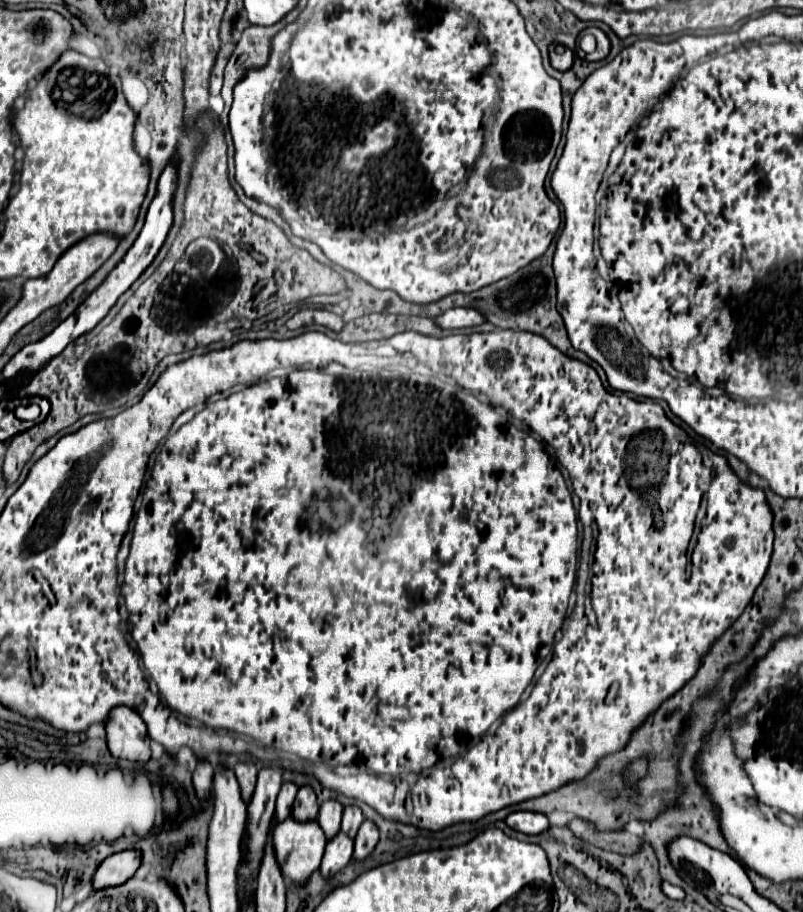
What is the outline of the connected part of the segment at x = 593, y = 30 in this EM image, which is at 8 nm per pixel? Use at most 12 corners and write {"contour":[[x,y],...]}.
{"contour":[[587,27],[597,49],[585,61],[603,61],[609,55],[609,39],[601,29]]}

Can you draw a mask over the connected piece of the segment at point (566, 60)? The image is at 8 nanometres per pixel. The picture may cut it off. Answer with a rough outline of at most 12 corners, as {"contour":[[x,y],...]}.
{"contour":[[549,47],[549,61],[557,71],[567,71],[573,65],[573,51],[555,51]]}

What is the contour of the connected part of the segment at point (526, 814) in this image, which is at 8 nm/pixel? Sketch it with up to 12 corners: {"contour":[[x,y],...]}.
{"contour":[[515,811],[505,817],[511,829],[525,835],[543,833],[547,817],[533,811]]}

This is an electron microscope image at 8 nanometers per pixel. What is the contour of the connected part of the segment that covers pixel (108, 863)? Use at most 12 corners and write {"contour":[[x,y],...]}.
{"contour":[[139,851],[109,855],[91,879],[91,891],[129,881],[141,865]]}

